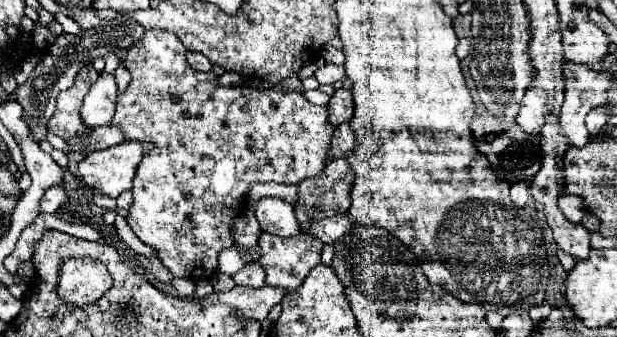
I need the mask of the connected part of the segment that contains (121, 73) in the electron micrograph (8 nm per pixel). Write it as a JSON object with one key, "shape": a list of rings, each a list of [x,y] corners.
{"shape":[[[123,64],[117,66],[117,70],[113,72],[113,76],[115,76],[115,80],[117,80],[117,88],[119,88],[119,90],[125,90],[125,88],[129,86],[131,74],[129,74],[129,70],[127,70]]]}

